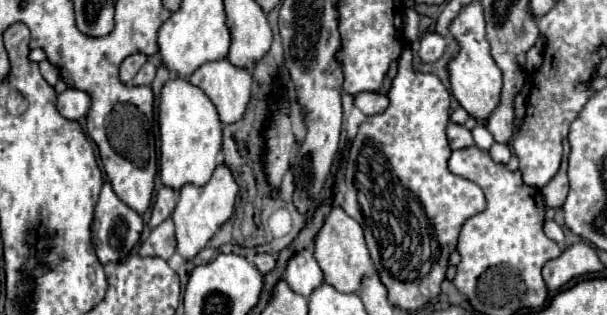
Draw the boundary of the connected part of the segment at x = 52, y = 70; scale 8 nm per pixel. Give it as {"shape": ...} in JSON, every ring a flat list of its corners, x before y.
{"shape":[[40,61,40,73,42,73,42,77,50,83,50,85,56,85,56,81,58,81,58,69,52,65,52,63,48,63,48,61]]}

